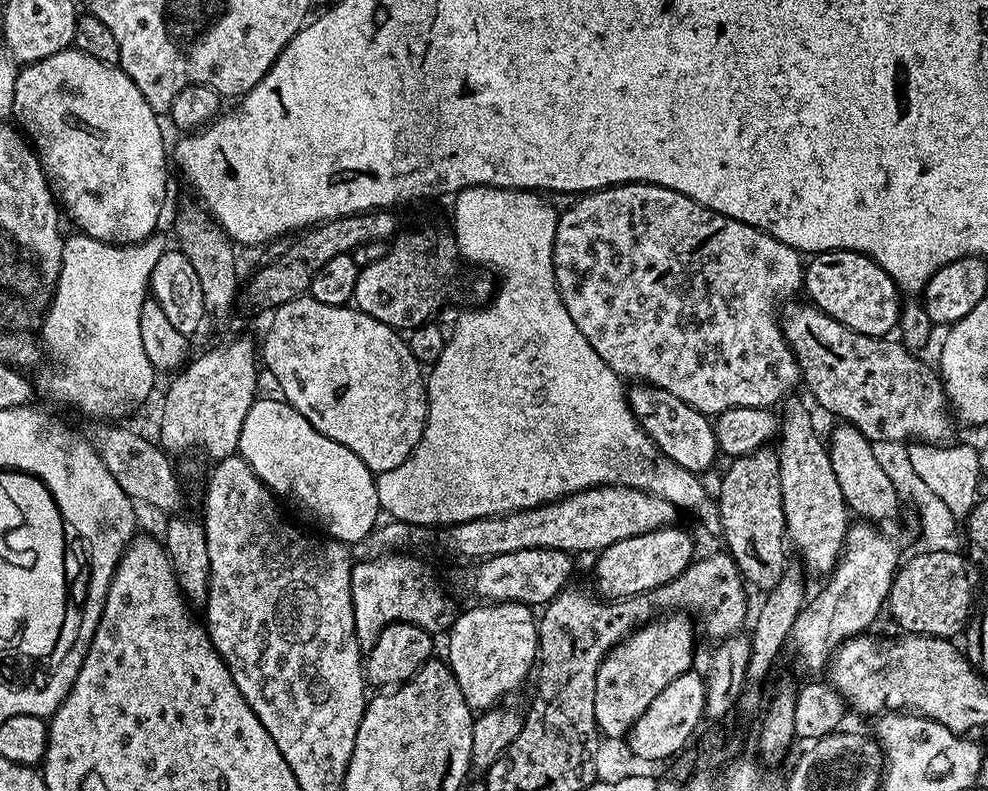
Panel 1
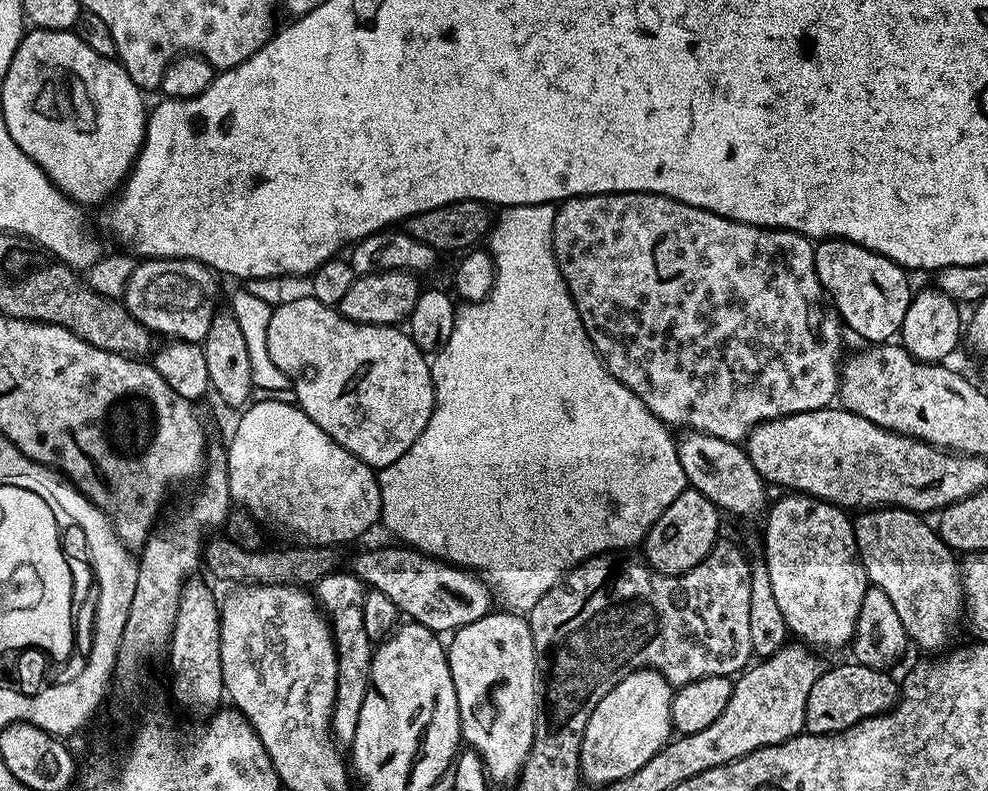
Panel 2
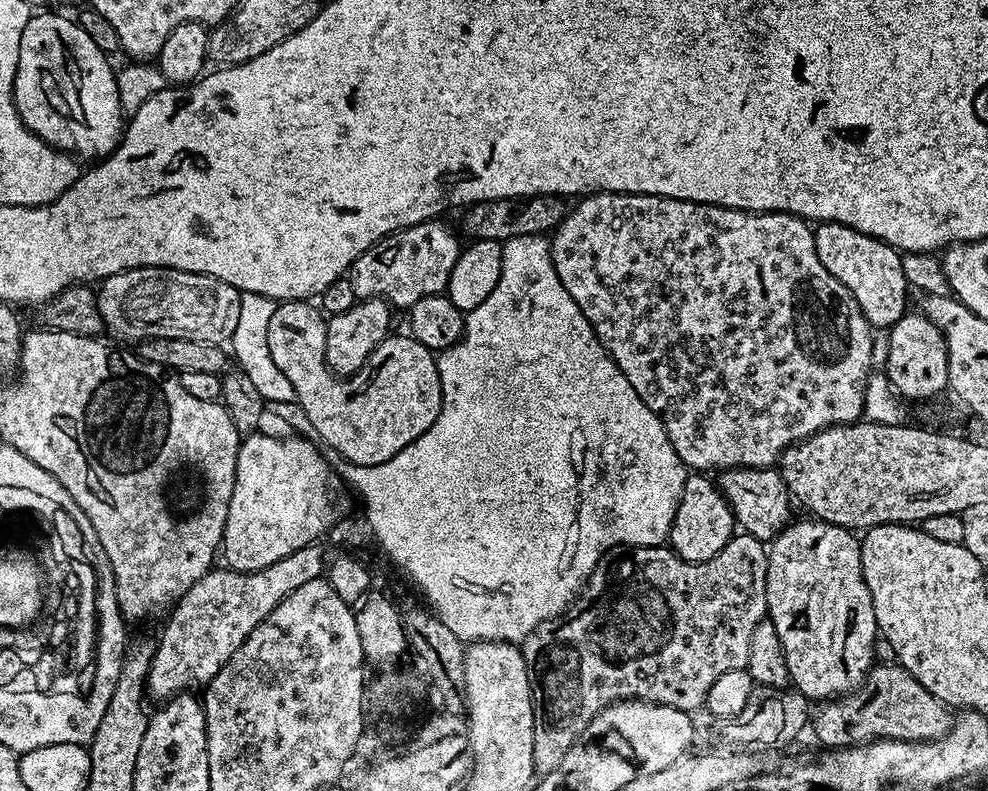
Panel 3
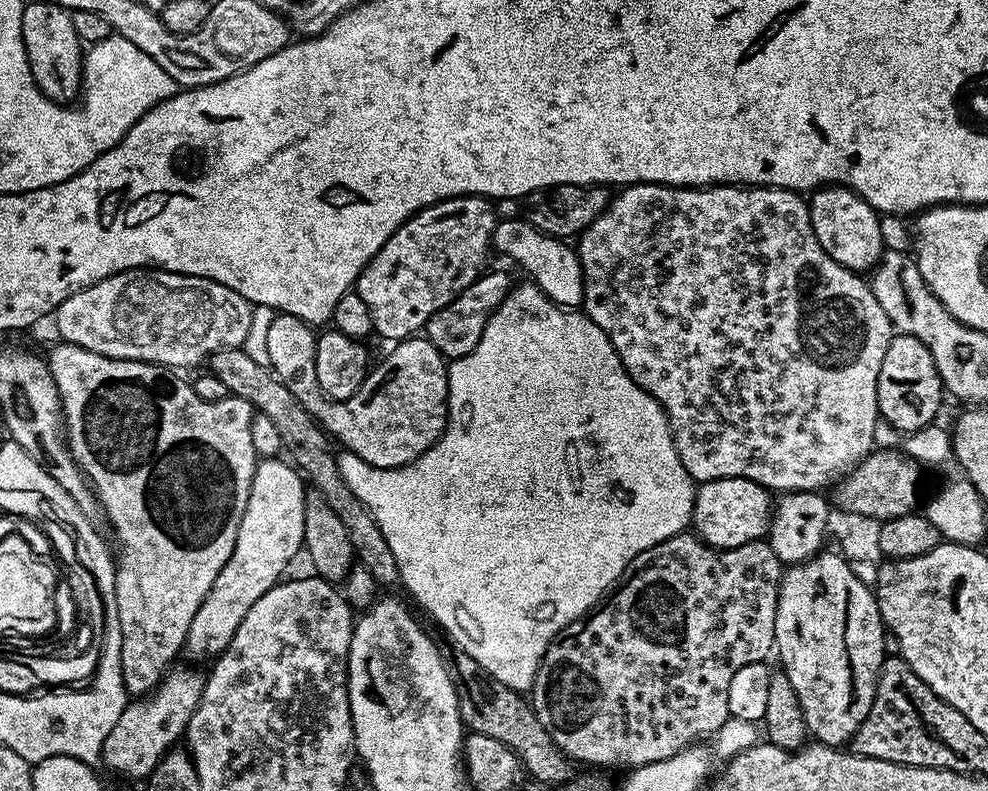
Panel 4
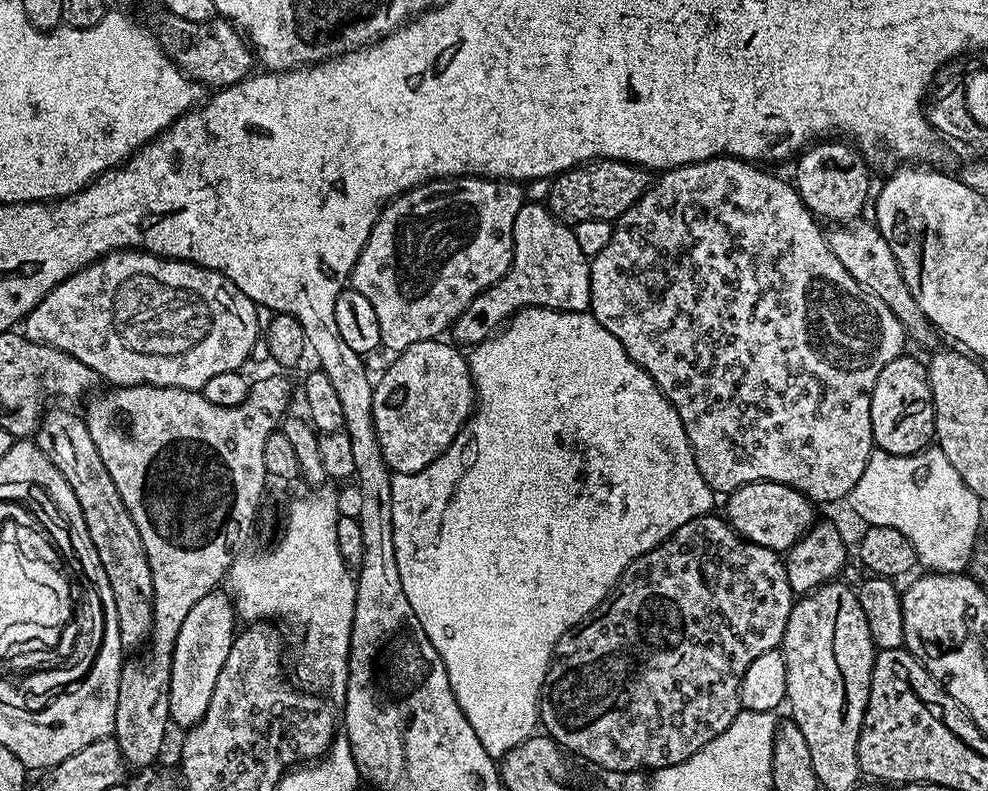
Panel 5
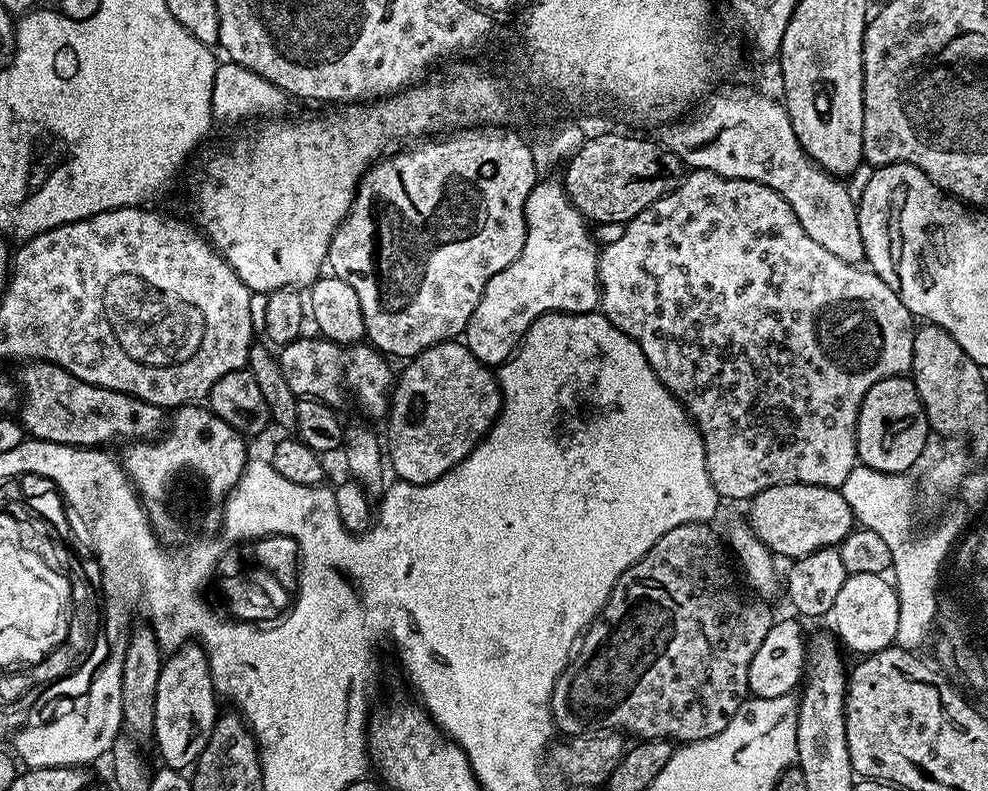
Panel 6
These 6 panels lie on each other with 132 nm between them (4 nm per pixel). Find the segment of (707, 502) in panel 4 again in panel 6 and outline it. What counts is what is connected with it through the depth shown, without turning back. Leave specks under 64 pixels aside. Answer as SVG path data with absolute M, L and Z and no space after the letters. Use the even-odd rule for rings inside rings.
M817 484L770 486L752 497L747 508L752 533L777 557L788 556L789 561L814 550L839 546L854 531L854 517L843 494Z

